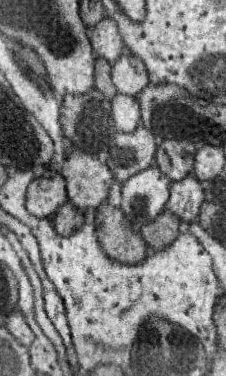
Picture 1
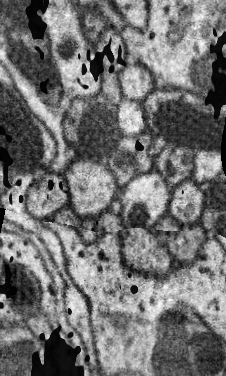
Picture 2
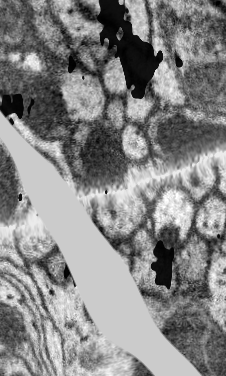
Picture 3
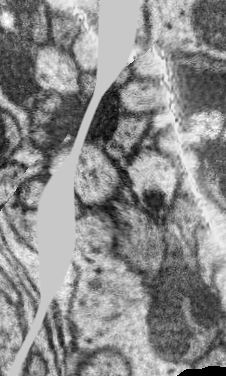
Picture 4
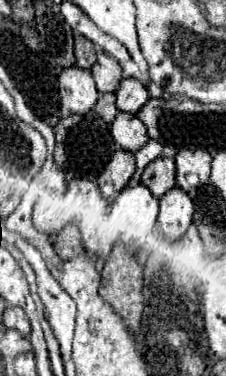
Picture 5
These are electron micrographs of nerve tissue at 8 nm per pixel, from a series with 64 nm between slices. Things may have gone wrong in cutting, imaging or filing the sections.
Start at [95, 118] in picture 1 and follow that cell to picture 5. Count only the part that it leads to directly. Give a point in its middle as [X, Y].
[83, 144]

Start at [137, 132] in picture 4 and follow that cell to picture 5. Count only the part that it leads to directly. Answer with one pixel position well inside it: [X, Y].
[119, 171]

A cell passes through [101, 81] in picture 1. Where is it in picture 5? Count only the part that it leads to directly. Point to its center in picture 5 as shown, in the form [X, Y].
[105, 107]

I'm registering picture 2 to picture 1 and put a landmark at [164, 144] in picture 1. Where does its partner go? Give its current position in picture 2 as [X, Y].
[167, 144]

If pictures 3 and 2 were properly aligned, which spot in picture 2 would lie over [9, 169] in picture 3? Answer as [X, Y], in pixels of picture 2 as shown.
[32, 129]

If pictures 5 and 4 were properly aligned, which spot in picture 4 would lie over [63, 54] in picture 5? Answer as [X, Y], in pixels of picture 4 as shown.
[42, 41]

